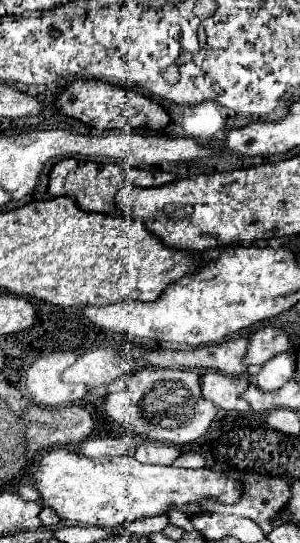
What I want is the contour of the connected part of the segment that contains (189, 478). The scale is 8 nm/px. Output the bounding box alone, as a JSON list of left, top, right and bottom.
[34,447,242,527]

